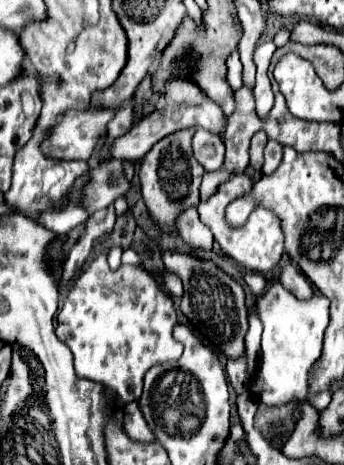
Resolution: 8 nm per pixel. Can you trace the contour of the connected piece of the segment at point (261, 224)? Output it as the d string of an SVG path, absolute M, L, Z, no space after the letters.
M236 173L232 175L228 181L224 181L222 185L218 185L216 193L208 199L208 201L200 201L198 205L198 213L200 213L200 219L202 223L206 223L214 235L214 239L220 243L222 251L226 255L230 255L238 265L246 267L248 271L256 271L256 273L268 273L272 271L282 253L284 253L284 247L282 247L282 225L280 225L280 217L270 211L270 209L264 209L264 207L256 207L248 221L242 225L242 227L230 227L228 221L226 221L226 207L238 199L238 197L244 197L248 193L252 193L252 177L248 173Z

